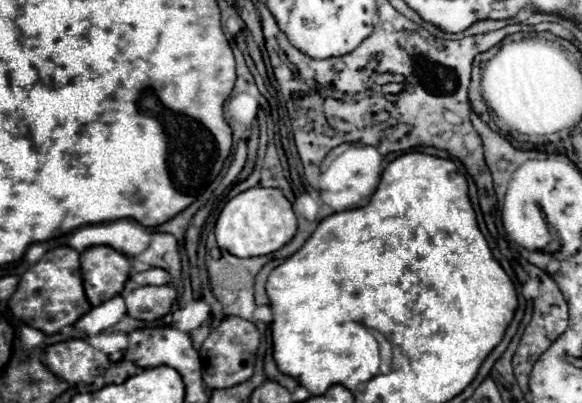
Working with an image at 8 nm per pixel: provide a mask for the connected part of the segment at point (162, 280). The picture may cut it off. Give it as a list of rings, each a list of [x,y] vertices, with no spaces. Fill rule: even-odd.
[[[150,267],[148,271],[134,273],[132,279],[134,279],[138,285],[166,285],[166,283],[170,283],[168,271],[158,269],[158,267]]]

